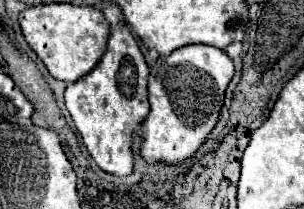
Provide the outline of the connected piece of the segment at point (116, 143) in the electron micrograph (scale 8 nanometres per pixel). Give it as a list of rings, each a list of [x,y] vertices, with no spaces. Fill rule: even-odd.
[[[120,22],[118,26],[112,26],[108,50],[100,64],[88,72],[88,76],[68,84],[66,88],[66,108],[74,120],[74,126],[94,162],[108,174],[128,176],[134,170],[132,136],[136,126],[142,124],[150,112],[146,78],[148,66],[144,56],[130,30]]]

